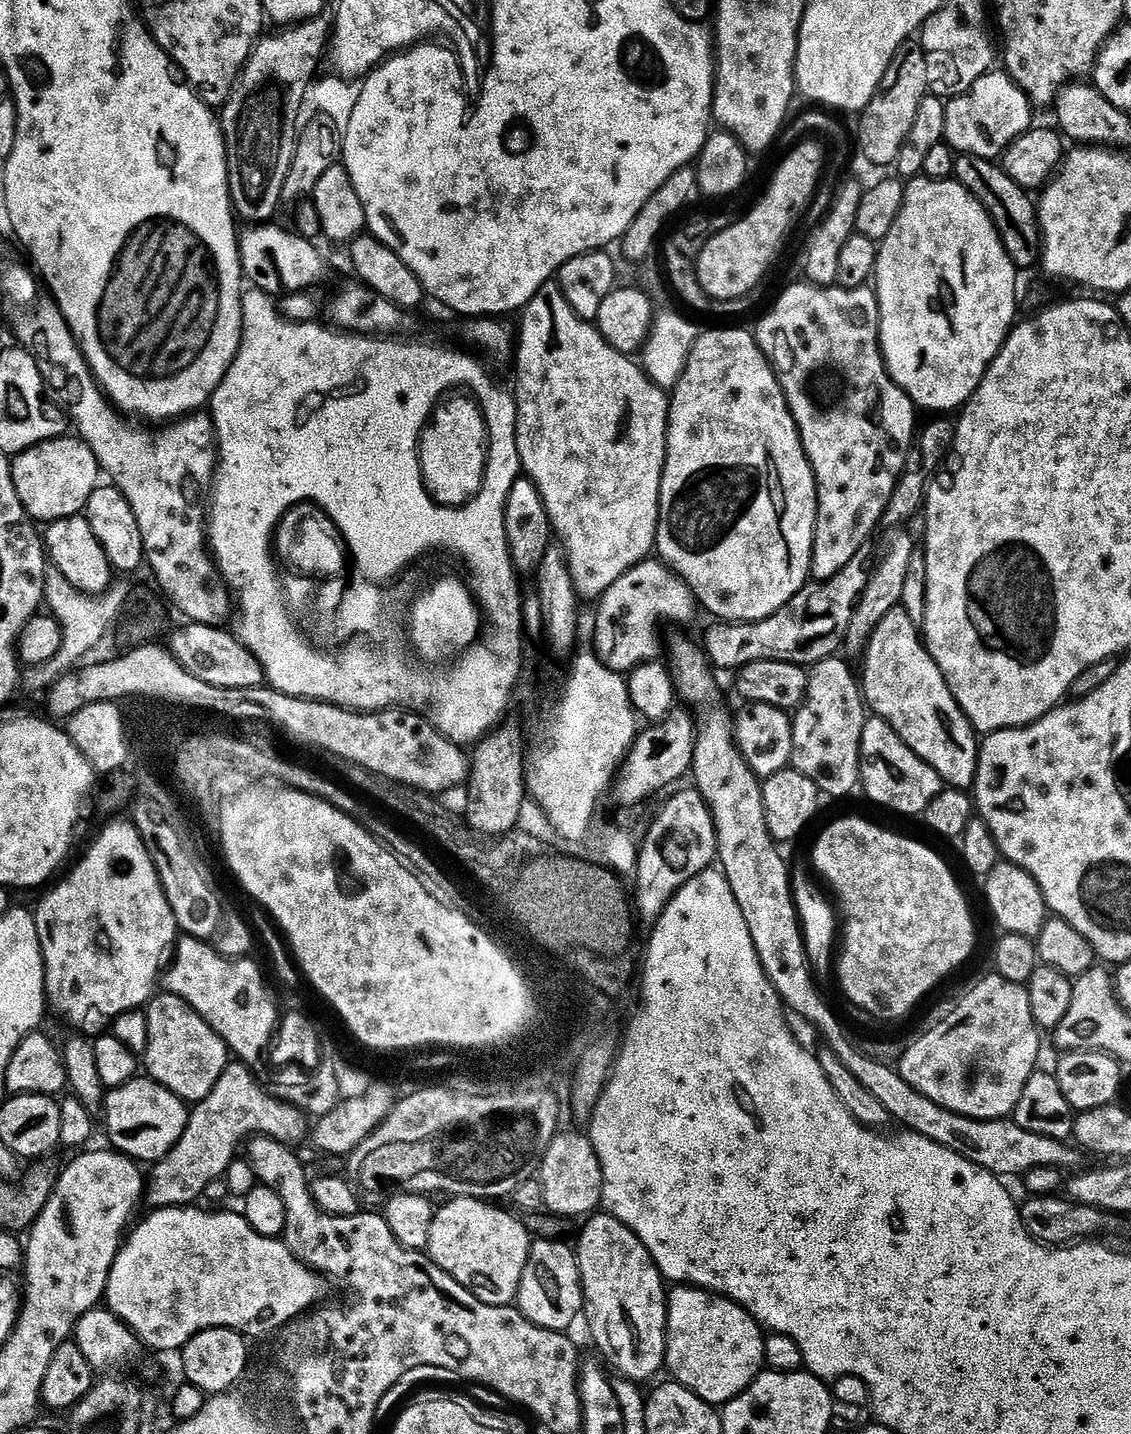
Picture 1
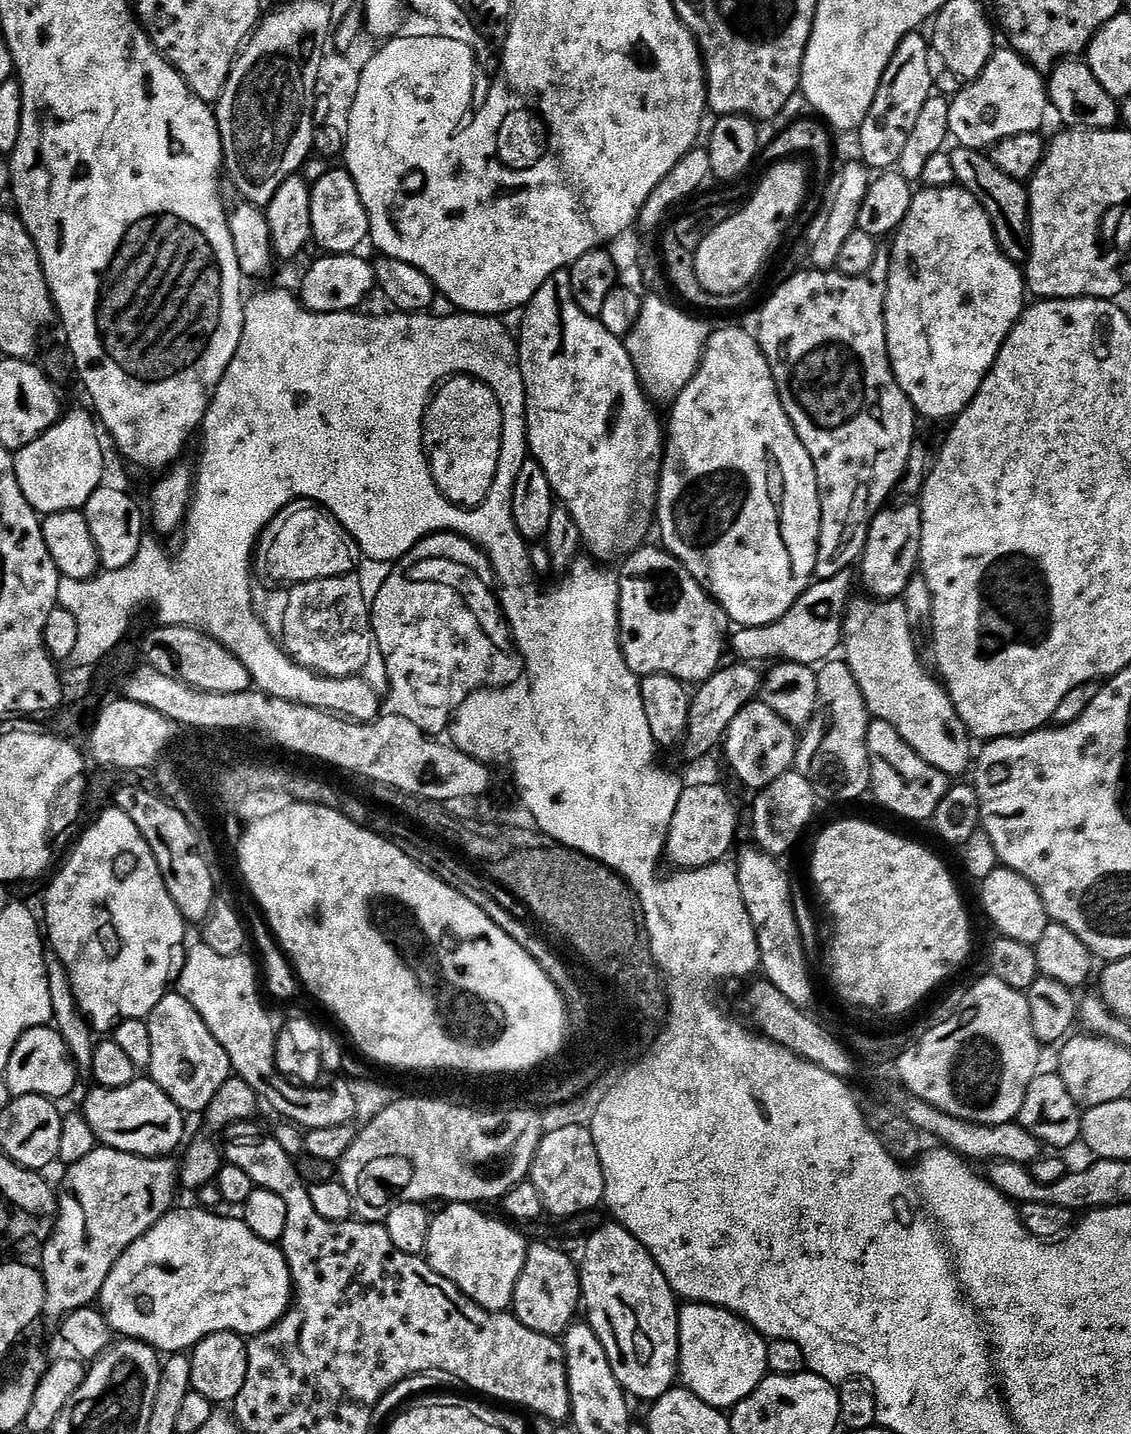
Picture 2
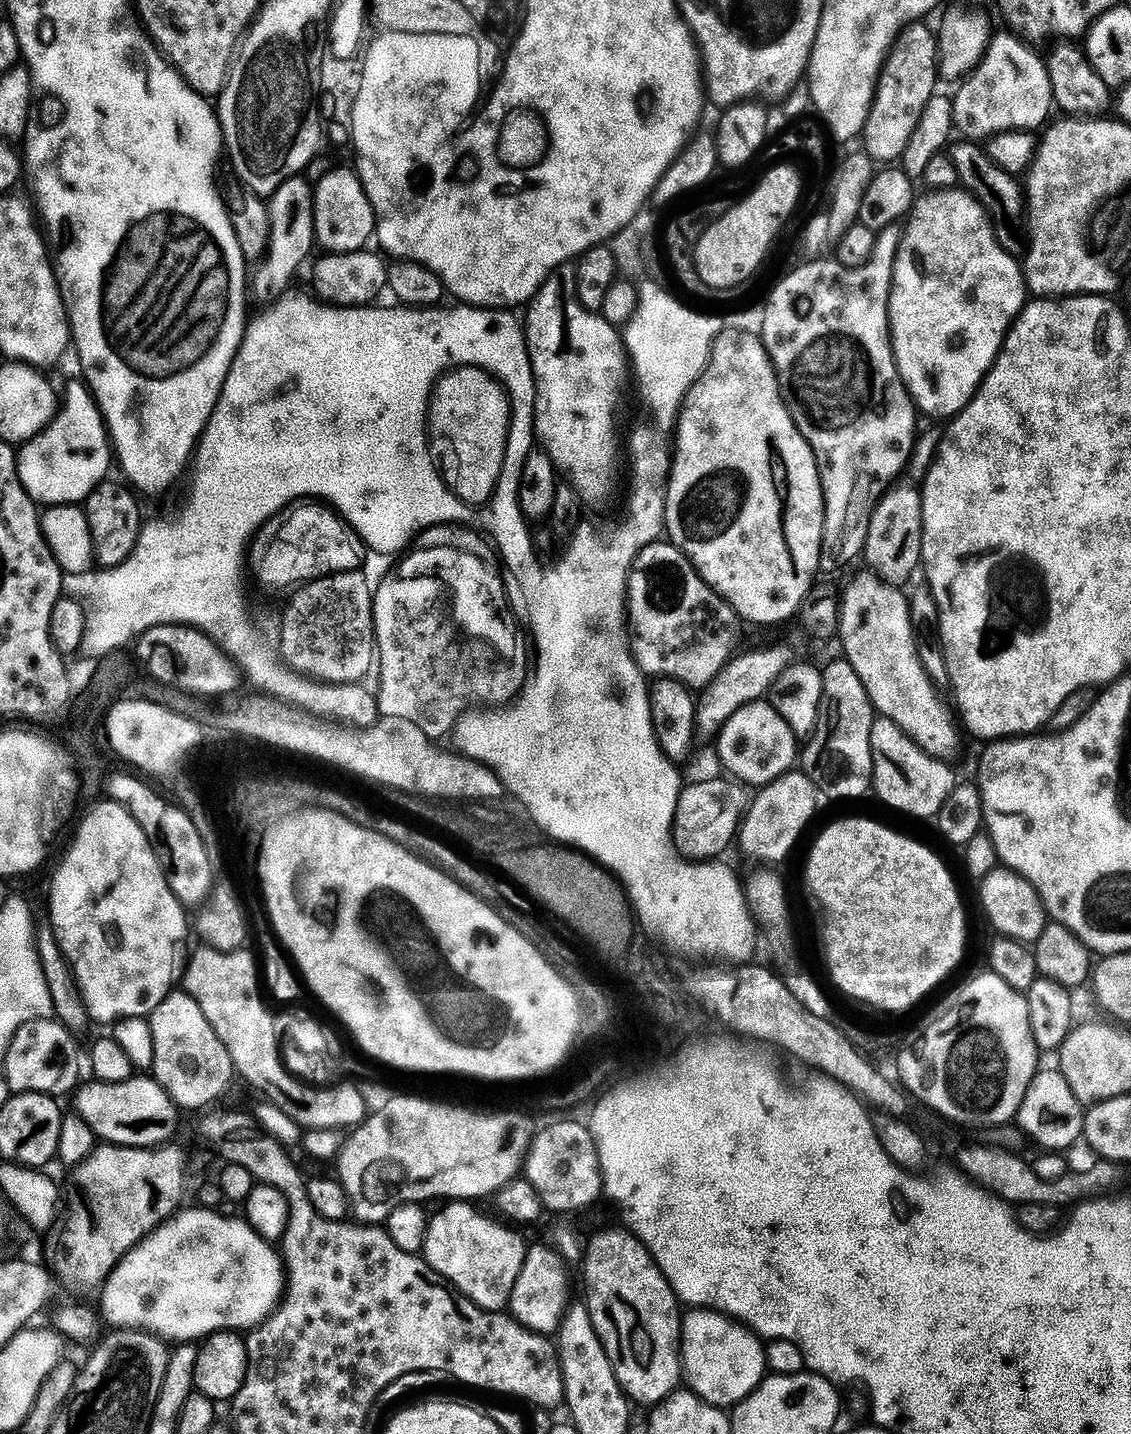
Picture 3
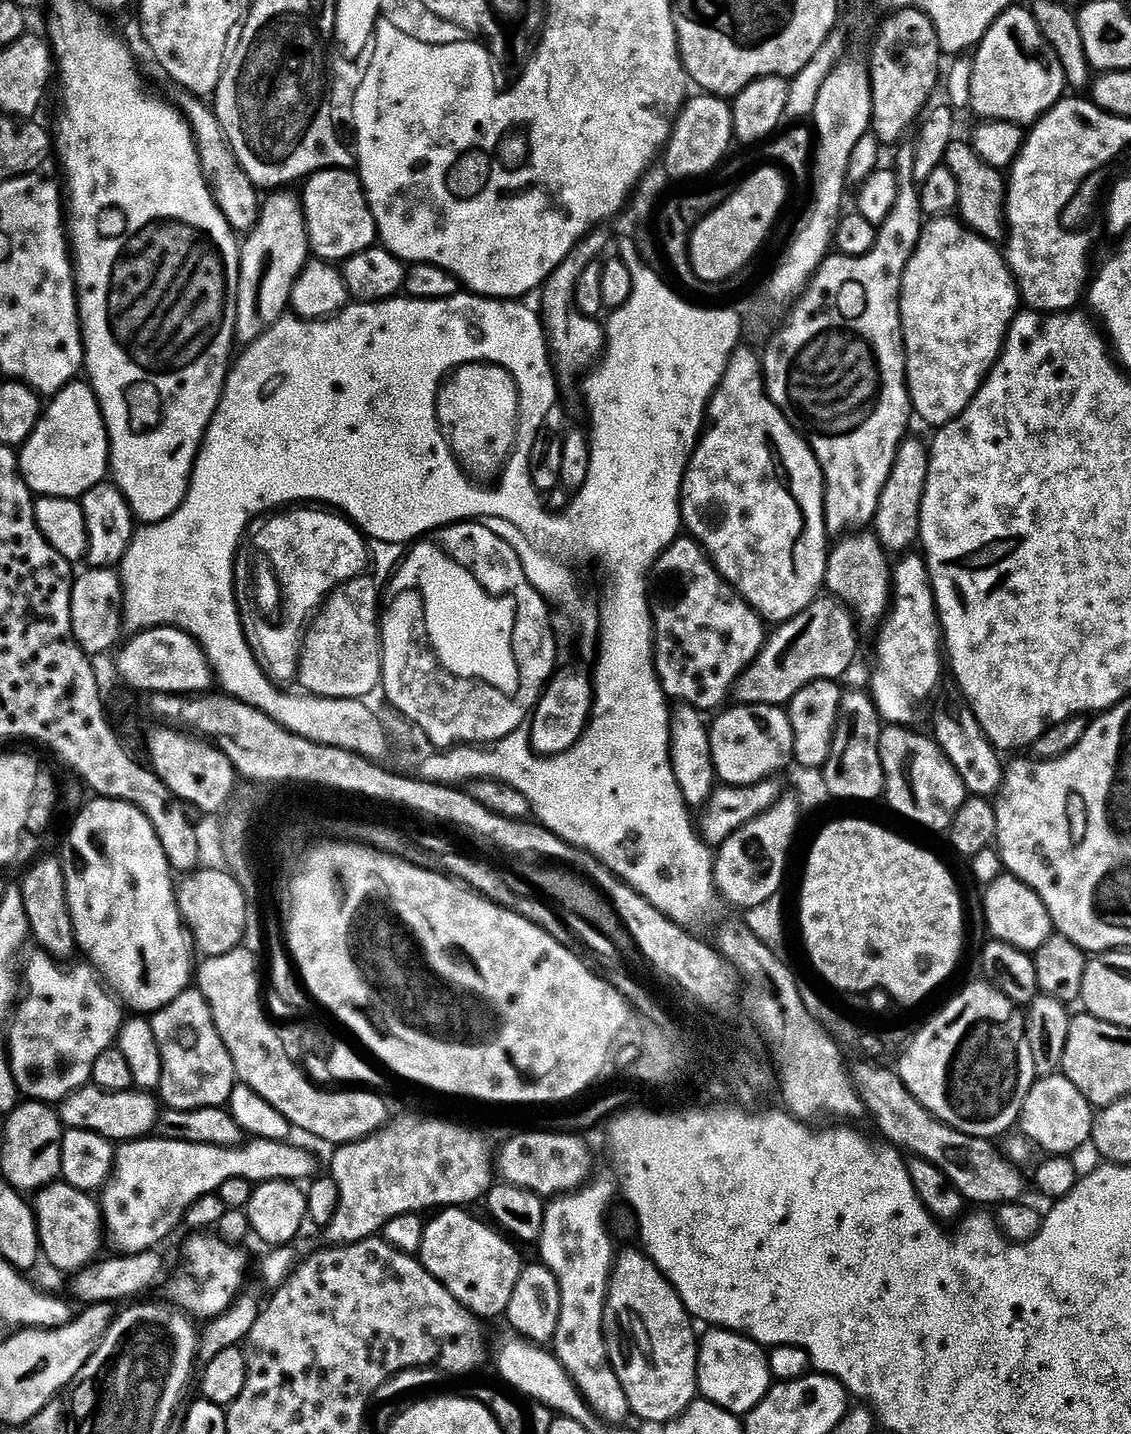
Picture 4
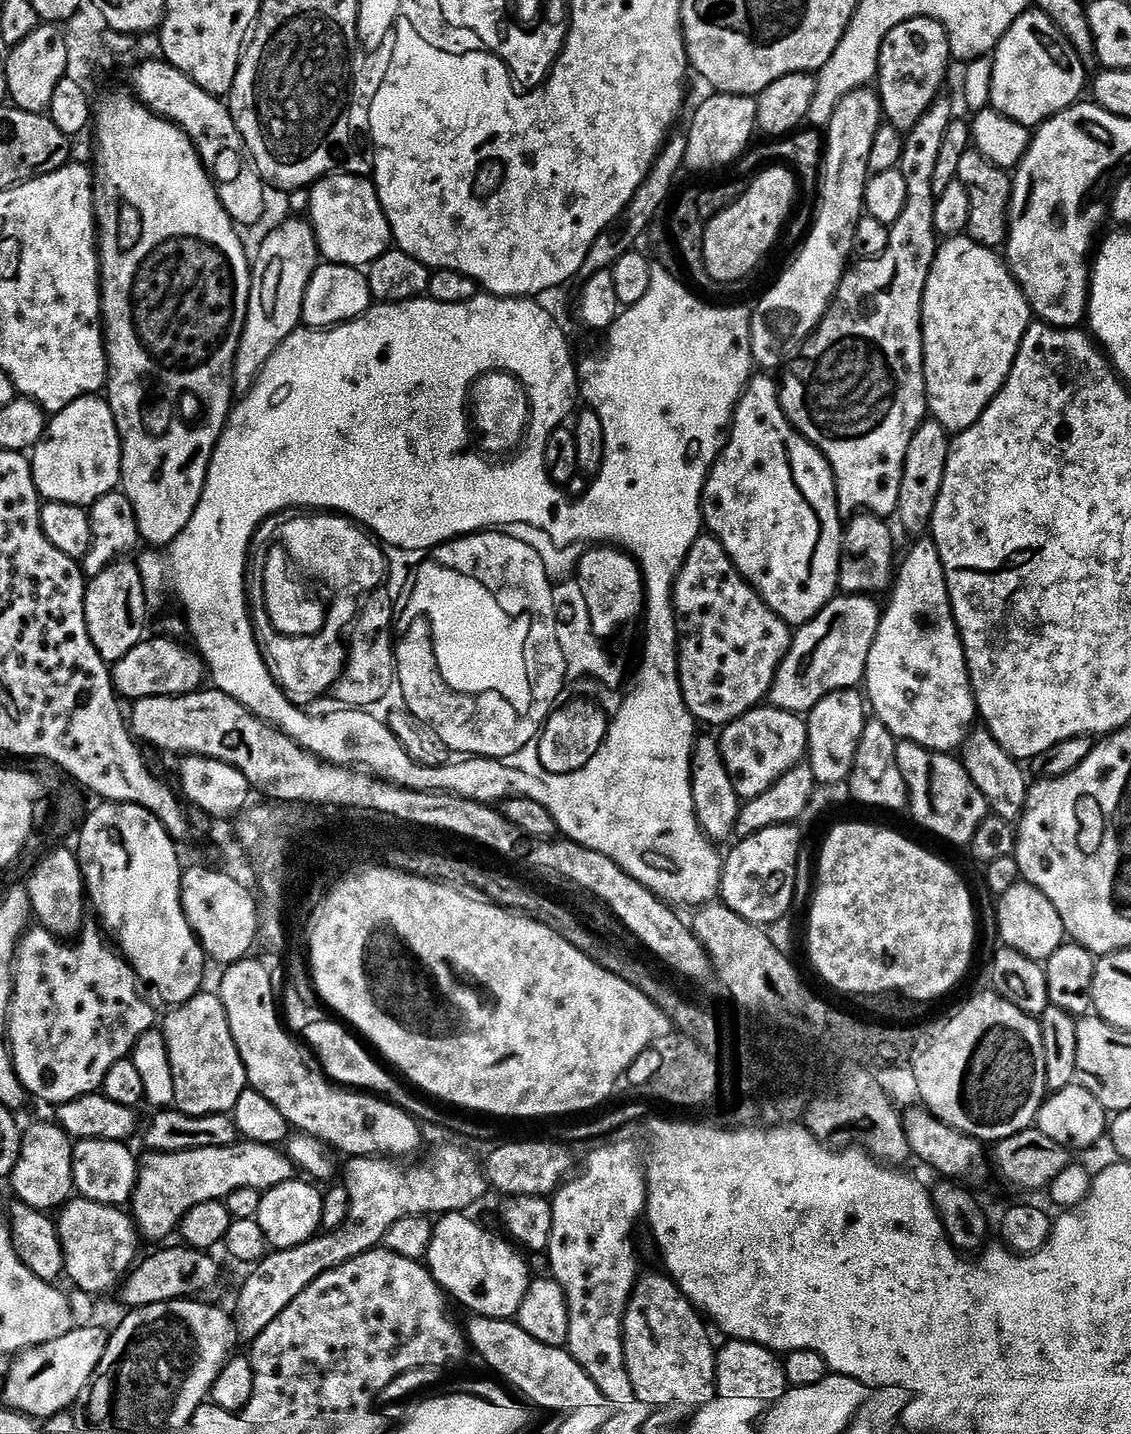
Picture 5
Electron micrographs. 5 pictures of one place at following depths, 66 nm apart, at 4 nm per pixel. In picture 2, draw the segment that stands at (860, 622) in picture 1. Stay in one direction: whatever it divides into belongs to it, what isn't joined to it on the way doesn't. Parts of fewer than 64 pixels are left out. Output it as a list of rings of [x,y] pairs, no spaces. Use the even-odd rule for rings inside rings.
[[[904,502],[897,508],[885,506],[872,520],[868,541],[858,568],[864,571],[864,584],[876,596],[892,600],[900,596],[912,584],[912,575],[920,568],[922,550],[922,514],[916,502]]]

